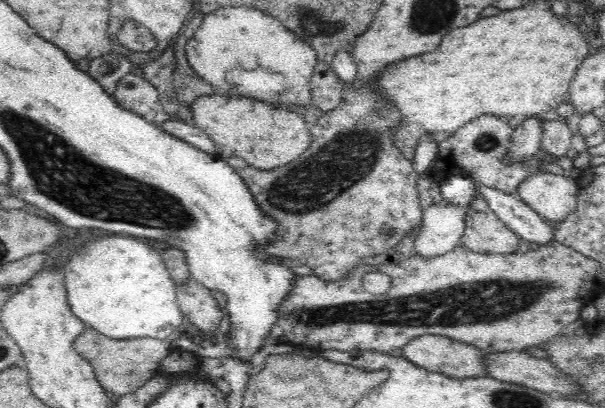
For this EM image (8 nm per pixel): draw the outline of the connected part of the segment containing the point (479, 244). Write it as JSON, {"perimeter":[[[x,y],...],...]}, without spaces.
{"perimeter":[[[482,195],[472,199],[459,245],[474,253],[515,253],[519,241],[520,237],[500,221]]]}

